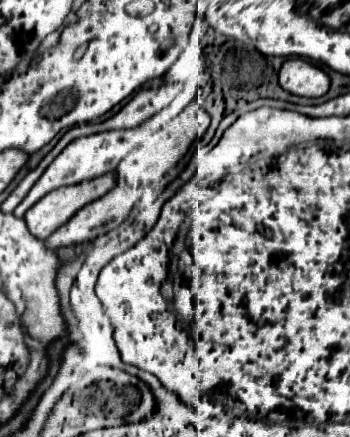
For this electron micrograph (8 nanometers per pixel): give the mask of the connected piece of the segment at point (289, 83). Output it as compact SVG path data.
M302 58L286 60L278 72L278 82L286 92L306 98L324 96L330 86L328 74Z

